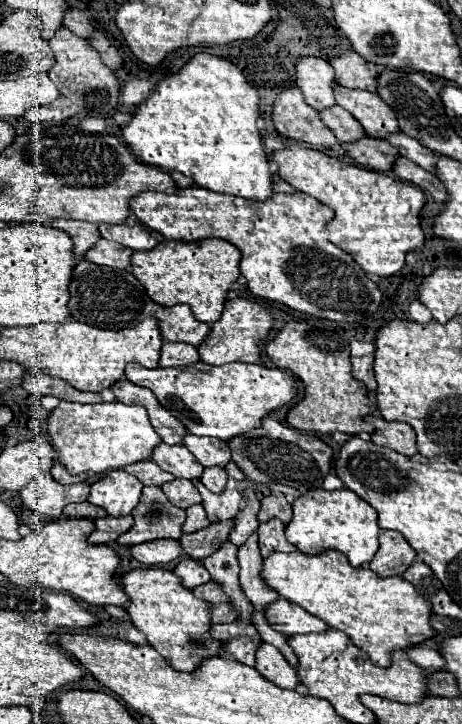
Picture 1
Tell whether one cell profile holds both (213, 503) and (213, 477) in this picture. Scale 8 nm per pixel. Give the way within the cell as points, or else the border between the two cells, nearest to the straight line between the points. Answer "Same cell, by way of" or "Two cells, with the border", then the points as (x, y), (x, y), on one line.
Two cells, with the border (200, 479), (202, 481), (202, 484), (212, 492), (222, 493), (222, 490), (225, 490), (225, 488)

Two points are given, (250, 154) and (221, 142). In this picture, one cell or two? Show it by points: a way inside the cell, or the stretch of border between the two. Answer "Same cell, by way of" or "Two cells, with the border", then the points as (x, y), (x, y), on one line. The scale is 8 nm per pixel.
Same cell, by way of (235, 148)

